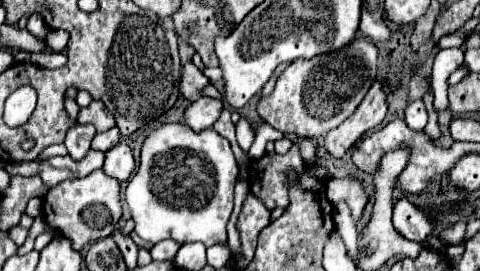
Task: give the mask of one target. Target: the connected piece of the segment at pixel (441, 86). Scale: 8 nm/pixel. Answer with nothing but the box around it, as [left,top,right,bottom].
[432,47,464,113]

